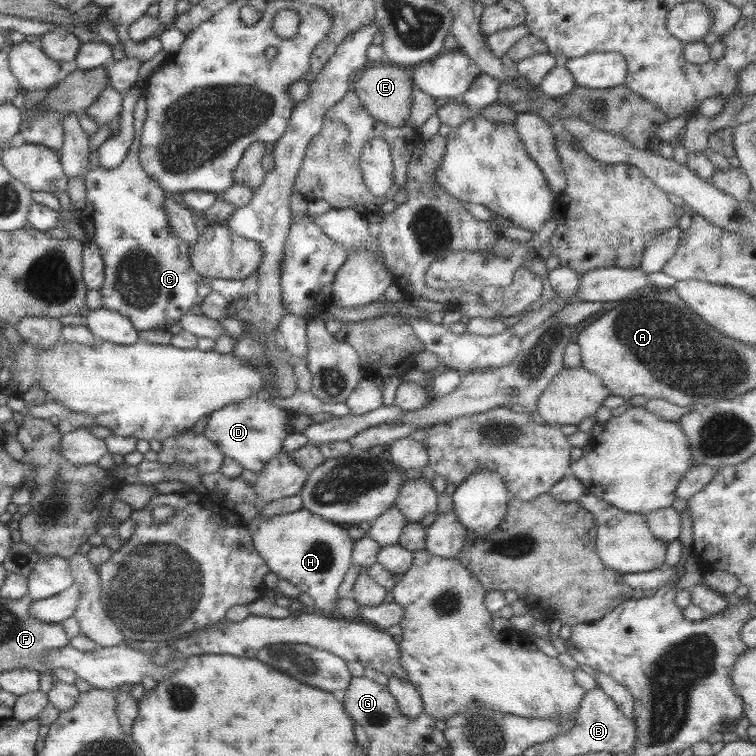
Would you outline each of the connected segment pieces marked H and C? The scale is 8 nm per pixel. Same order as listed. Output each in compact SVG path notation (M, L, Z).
M304 509L271 517L258 514L243 526L269 572L307 594L316 612L335 610L337 588L351 566L352 540L347 530Z
M159 50L139 66L133 90L139 99L135 102L132 117L132 144L123 160L111 169L96 167L83 176L85 207L79 210L79 226L85 236L93 238L104 267L103 284L99 287L101 308L111 310L125 318L135 330L167 329L193 306L197 298L195 289L202 277L190 268L189 246L169 228L163 210L163 192L143 171L139 159L139 138L145 122L145 78L164 64L168 56Z

